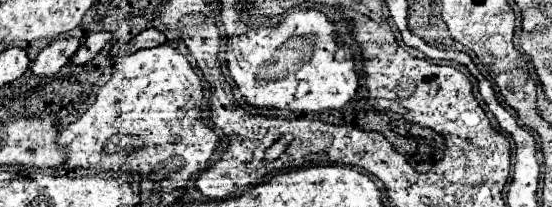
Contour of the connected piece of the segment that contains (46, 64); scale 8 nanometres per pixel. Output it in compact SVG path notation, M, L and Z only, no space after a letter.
M58 38L52 44L48 44L32 62L32 72L36 76L54 76L68 60L70 56L80 48L78 38Z

